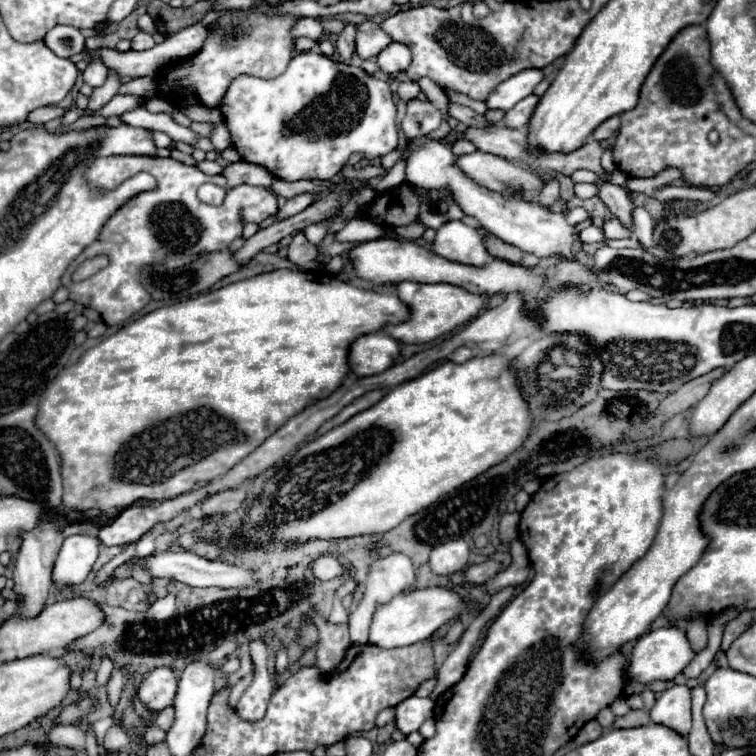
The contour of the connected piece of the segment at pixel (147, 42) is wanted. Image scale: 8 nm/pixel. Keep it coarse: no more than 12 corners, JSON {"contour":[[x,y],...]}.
{"contour":[[138,32],[132,50],[148,50],[156,42],[150,34]]}

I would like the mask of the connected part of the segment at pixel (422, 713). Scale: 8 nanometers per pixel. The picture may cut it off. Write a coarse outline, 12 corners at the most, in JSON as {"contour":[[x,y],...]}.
{"contour":[[410,696],[396,706],[396,728],[408,736],[434,716],[434,700]]}

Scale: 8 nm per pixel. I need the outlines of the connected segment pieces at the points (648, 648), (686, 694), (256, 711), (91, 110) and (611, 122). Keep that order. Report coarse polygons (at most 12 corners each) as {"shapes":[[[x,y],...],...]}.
{"shapes":[[[676,626],[636,642],[630,680],[674,680],[696,656]],[[666,688],[650,710],[652,722],[688,736],[692,692]],[[250,642],[256,672],[238,700],[242,720],[265,716],[276,684],[266,670],[266,646]],[[110,74],[106,84],[94,90],[88,114],[94,116],[112,100],[120,88],[118,76]],[[612,116],[604,120],[594,132],[594,140],[610,138],[618,126],[620,118]]]}

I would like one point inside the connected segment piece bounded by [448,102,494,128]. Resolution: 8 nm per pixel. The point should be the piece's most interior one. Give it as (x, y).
(467, 116)

